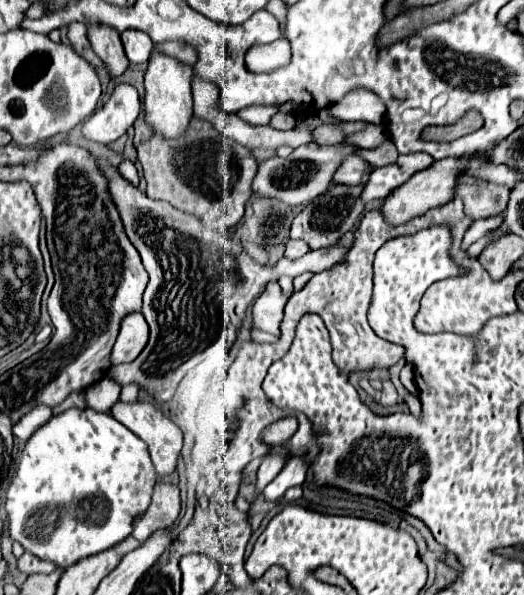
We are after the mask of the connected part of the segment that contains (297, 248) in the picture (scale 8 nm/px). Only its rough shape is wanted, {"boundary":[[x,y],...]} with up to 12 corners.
{"boundary":[[288,240],[284,256],[304,256],[310,248],[304,240]]}

